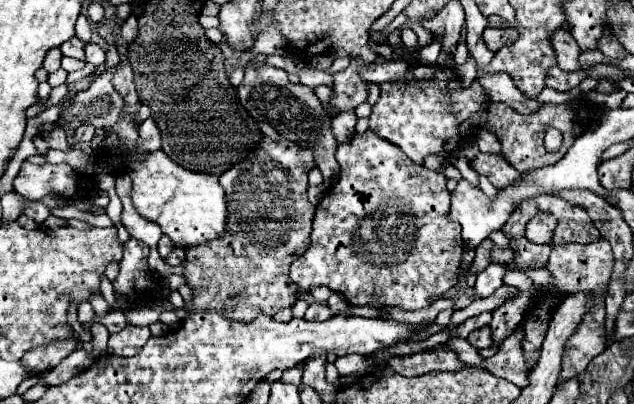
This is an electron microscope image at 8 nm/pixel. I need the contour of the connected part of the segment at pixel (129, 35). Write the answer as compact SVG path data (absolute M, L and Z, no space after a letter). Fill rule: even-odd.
M130 16L130 18L120 26L120 40L128 46L128 44L136 38L136 30L138 30L136 16Z

